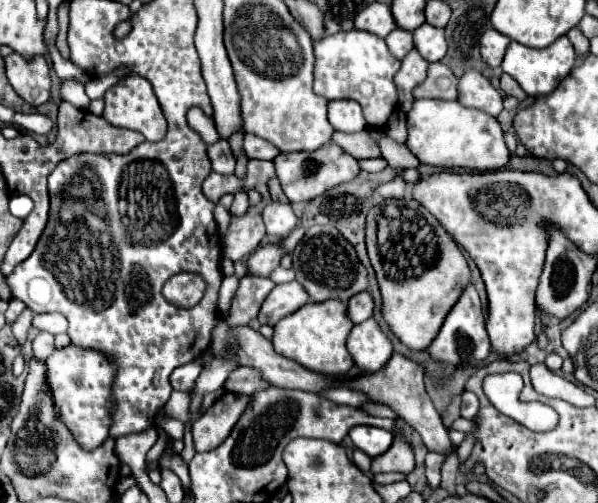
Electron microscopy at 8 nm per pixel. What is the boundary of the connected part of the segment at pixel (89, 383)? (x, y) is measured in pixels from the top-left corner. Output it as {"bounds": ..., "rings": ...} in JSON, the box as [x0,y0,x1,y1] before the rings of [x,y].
{"bounds":[47,346,113,450],"rings":[[[67,346],[63,350],[55,350],[47,358],[47,386],[51,390],[55,410],[69,432],[77,440],[83,450],[95,450],[105,442],[105,434],[109,430],[109,386],[113,382],[113,364],[105,358],[105,354],[97,354],[95,350],[81,350],[79,346]]]}

